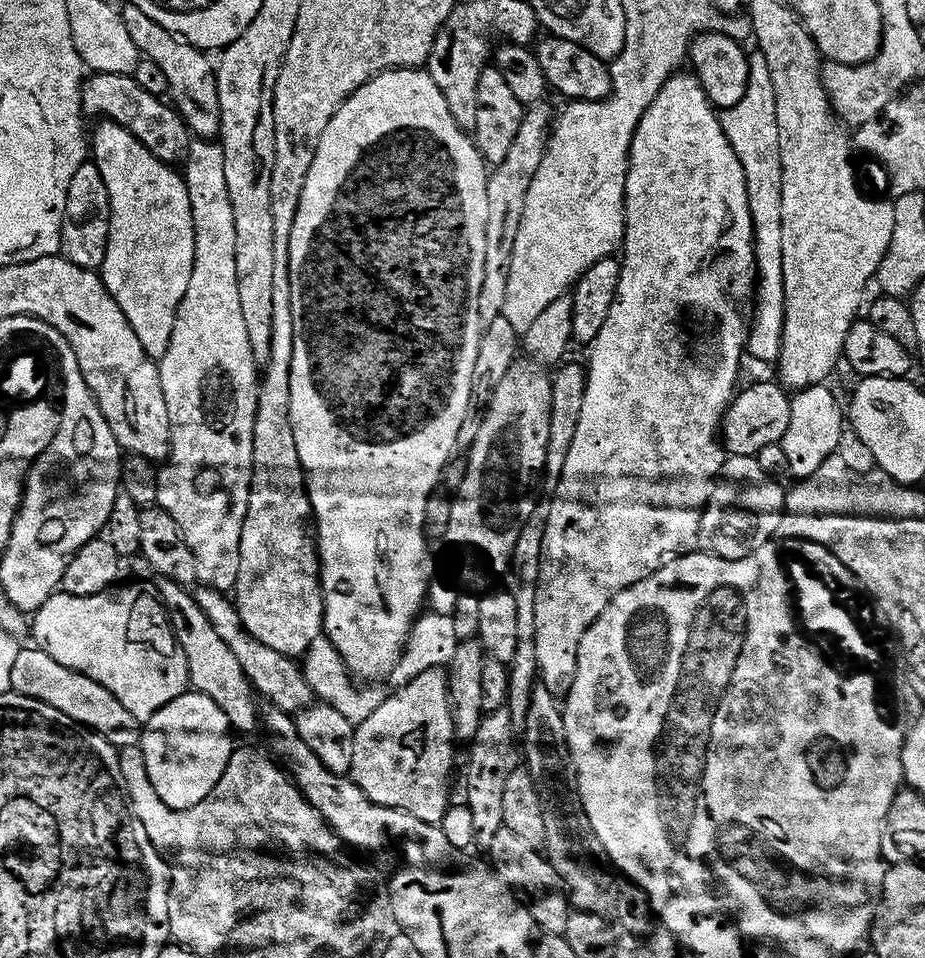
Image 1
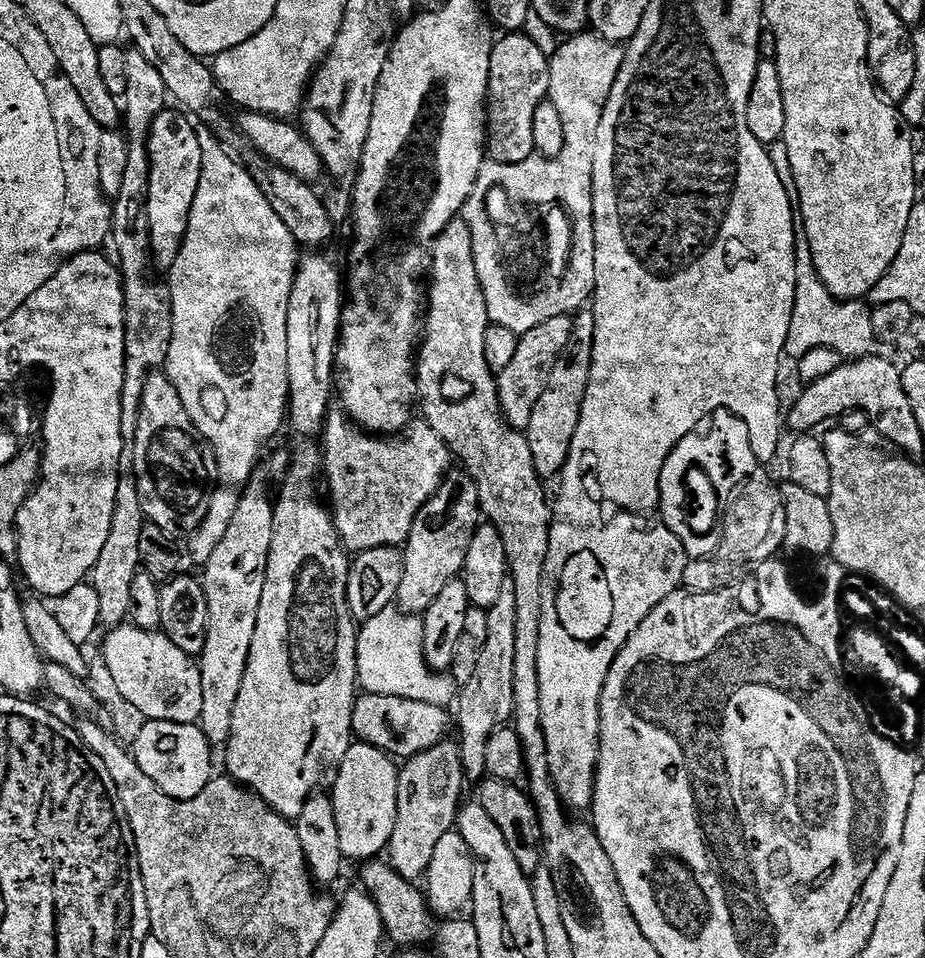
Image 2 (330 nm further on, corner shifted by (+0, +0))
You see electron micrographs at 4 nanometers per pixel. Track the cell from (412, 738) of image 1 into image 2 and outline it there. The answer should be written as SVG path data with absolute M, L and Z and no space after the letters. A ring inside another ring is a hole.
M353 742L330 788L334 819L338 821L338 846L345 861L375 860L387 849L398 814L398 764L381 748Z

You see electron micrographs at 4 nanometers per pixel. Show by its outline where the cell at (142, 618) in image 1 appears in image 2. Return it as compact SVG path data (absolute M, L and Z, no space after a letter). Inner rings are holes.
M116 626L111 629L112 632L104 640L104 664L108 667L108 672L112 675L112 684L120 691L120 696L132 708L137 708L148 720L169 720L170 722L178 722L179 724L195 724L199 721L202 714L202 678L200 677L199 663L193 657L187 656L182 650L178 650L178 646L174 646L174 642L170 642L170 638L165 636L163 631L148 631L135 626Z

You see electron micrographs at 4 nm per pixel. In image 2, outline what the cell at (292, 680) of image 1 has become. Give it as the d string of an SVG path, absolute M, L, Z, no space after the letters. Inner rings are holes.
M360 694L356 697L352 715L352 734L357 741L381 748L389 756L406 761L411 756L430 750L430 746L438 746L438 742L442 742L449 735L448 720L450 724L449 709L439 708L430 702L414 702L410 698L398 698L386 694Z

